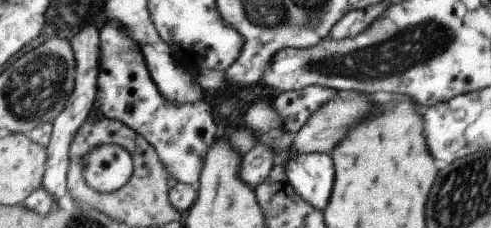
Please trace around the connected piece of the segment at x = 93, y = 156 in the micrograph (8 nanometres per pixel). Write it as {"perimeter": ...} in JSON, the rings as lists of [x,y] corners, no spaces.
{"perimeter":[[[97,146],[84,157],[84,178],[98,193],[114,193],[132,175],[133,163],[123,147]]]}

